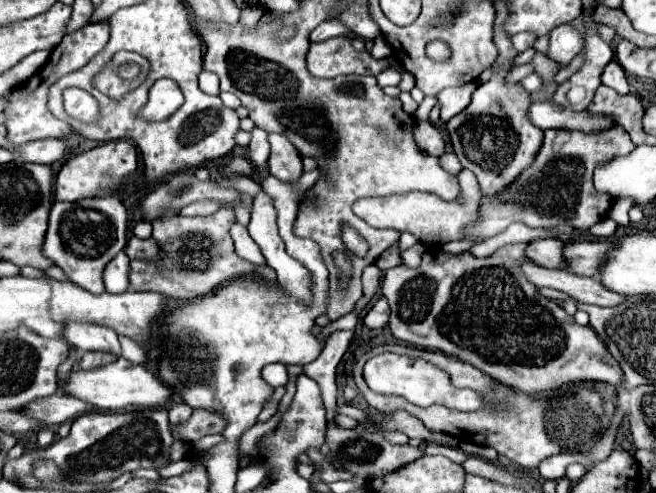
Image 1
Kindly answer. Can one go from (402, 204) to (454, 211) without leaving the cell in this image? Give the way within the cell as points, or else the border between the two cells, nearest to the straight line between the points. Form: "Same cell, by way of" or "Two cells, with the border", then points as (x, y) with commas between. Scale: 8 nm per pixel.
Same cell, by way of (428, 208)

